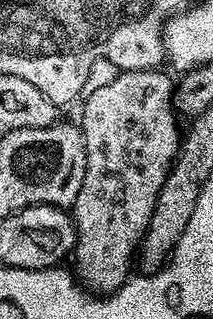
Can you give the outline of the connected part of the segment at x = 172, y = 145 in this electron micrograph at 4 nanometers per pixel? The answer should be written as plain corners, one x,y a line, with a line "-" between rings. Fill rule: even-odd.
119,70
118,76
108,85
101,86
95,92
87,94
81,100
82,103
82,136
86,142
86,168
84,169
84,185
80,185
80,193
76,193
76,201
72,208
72,218
74,220
74,232
76,241
72,252
74,267
72,271
80,280
83,287
91,293
109,293
123,287
126,280
132,275
132,260
138,250
138,244
142,242
144,233
148,229
148,221
152,217
152,209
156,209
156,197
164,185
164,181
170,172
170,166
174,163
174,158
178,156
180,146
180,127
178,131
178,119
174,116
176,112
176,83
165,75
165,70
145,70
145,71
123,71

